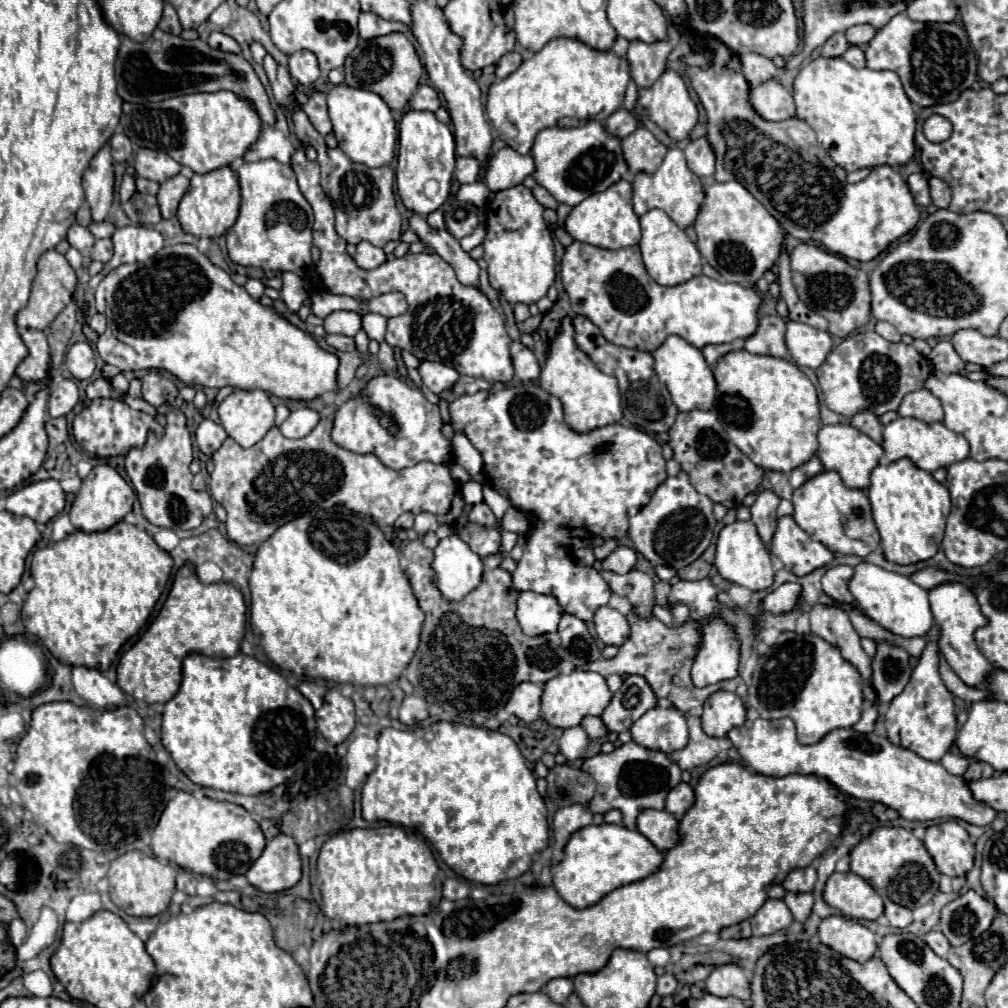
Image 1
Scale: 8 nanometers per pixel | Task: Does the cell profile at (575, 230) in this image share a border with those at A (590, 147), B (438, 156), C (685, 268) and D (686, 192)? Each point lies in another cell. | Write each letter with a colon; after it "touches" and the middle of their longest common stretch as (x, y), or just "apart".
A: touches (598, 191)
B: apart
C: touches (640, 230)
D: touches (631, 199)

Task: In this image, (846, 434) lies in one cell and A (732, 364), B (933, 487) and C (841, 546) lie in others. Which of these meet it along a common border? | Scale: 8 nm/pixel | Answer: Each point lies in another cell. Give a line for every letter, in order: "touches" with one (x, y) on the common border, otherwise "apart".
A: touches (817, 440)
B: touches (869, 476)
C: touches (843, 482)

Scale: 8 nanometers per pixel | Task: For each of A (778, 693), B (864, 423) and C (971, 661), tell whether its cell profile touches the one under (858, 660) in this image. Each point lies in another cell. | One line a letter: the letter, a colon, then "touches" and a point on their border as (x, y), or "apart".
A: touches (845, 659)
B: apart
C: apart

